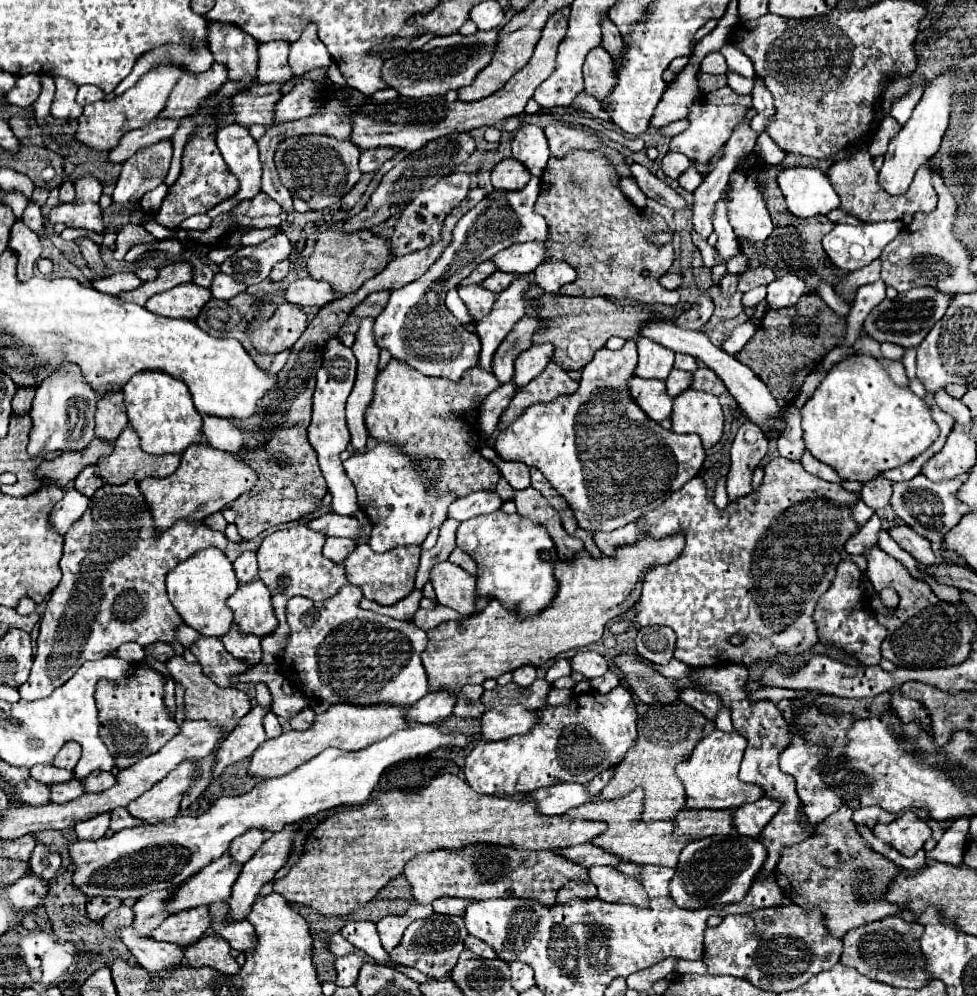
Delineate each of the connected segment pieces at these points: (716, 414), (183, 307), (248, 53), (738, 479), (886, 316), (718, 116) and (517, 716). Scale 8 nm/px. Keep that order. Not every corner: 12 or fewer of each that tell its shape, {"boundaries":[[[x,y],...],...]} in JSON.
{"boundaries":[[[692,388],[674,398],[676,434],[718,444],[724,414],[718,396]],[[192,282],[148,298],[146,308],[166,318],[196,320],[212,298]],[[210,22],[214,60],[238,82],[258,84],[258,42],[238,26]],[[742,424],[732,444],[728,502],[752,492],[752,472],[764,460],[766,434]],[[932,286],[886,298],[864,320],[878,342],[916,348],[950,294]],[[698,98],[670,152],[712,162],[746,108]],[[496,706],[480,718],[482,740],[526,734],[536,712]]]}

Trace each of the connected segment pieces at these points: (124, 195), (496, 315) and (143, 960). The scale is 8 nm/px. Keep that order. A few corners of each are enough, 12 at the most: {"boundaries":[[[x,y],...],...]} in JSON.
{"boundaries":[[[170,140],[122,164],[114,204],[140,200],[170,168]],[[528,276],[498,294],[492,312],[476,324],[480,368],[526,314]],[[132,926],[120,938],[150,974],[182,966],[178,944],[136,936]]]}

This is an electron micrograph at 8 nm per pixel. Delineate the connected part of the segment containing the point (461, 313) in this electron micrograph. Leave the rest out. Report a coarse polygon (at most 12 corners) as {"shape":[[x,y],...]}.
{"shape":[[456,288],[446,294],[448,308],[462,324],[470,324],[466,304]]}

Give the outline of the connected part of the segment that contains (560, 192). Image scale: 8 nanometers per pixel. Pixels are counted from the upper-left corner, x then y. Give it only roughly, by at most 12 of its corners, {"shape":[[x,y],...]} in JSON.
{"shape":[[602,148],[550,158],[536,212],[564,296],[676,306],[662,216],[618,190]]}

